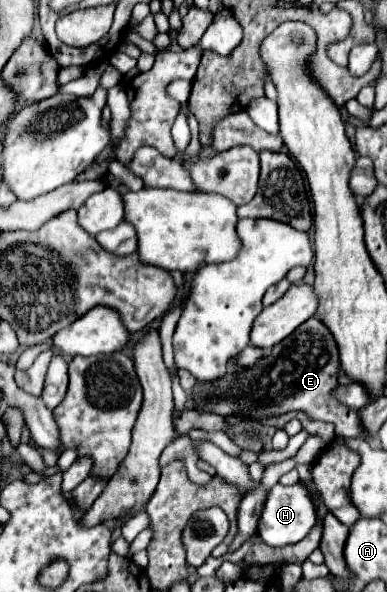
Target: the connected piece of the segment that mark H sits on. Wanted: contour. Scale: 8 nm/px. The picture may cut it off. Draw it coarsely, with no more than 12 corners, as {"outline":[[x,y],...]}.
{"outline":[[278,483],[258,523],[272,547],[302,541],[316,505],[302,483]]}

